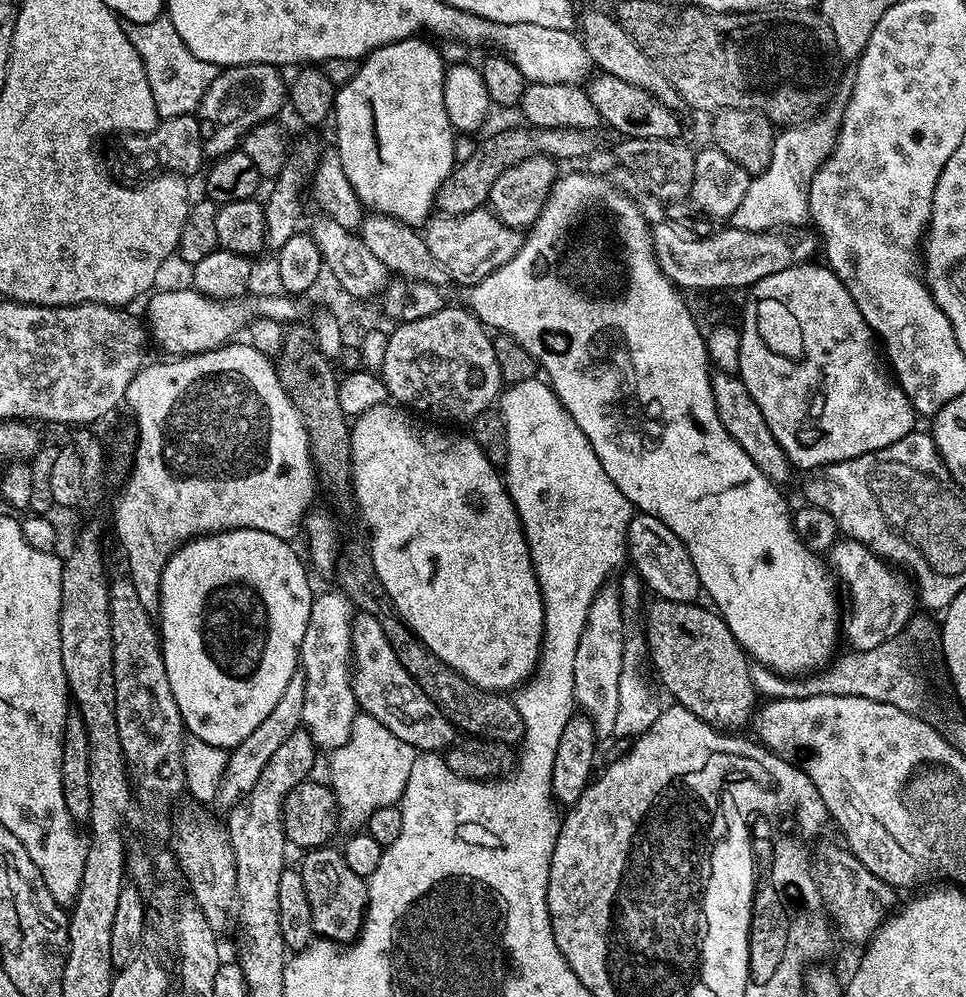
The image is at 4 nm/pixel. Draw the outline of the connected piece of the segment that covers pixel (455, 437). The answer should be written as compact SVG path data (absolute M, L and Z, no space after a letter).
M385 402L366 410L360 416L355 417L350 424L354 504L357 509L360 507L360 516L364 519L369 534L372 535L370 551L374 570L378 570L378 578L382 578L382 586L386 586L386 594L390 594L392 605L399 612L404 623L434 655L442 658L446 666L462 674L462 678L474 682L474 686L491 692L508 694L519 688L535 672L536 663L540 660L540 647L544 637L544 603L536 571L528 553L524 528L520 525L516 507L508 496L508 489L497 465L492 464L486 458L486 454L482 454L480 447L472 441L471 435L459 436L456 432L443 432L442 429L431 428L422 421L424 420L417 418L411 411L395 403Z

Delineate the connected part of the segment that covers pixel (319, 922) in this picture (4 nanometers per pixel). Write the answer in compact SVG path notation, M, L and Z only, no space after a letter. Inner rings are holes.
M325 846L305 851L304 861L298 864L298 870L302 874L302 882L310 898L313 933L317 937L325 936L328 939L325 941L344 946L361 935L366 923L368 886L365 877L354 874L354 870L346 866L343 851L339 847L332 847ZM332 940L337 940L337 942Z

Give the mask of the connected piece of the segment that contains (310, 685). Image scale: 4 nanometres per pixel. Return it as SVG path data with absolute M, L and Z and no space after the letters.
M339 590L324 592L313 599L310 622L302 634L299 671L304 673L306 702L302 705L302 728L310 733L317 749L331 750L350 738L358 714L352 689L352 618L354 609Z

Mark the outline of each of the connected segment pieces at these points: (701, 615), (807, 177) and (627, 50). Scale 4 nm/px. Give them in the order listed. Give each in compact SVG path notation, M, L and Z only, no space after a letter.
M652 598L645 610L644 616L649 620L646 629L647 655L650 664L656 667L664 688L673 697L675 703L690 710L702 722L712 725L717 730L740 730L744 723L751 721L754 709L758 704L758 693L752 681L750 657L740 643L730 634L726 622L720 613L711 607L703 608L700 602L687 604Z
M833 95L815 119L776 132L770 166L766 166L766 170L760 175L751 177L746 198L742 198L738 210L734 210L730 218L731 227L747 232L770 232L778 228L800 226L809 219L808 187L814 174L828 161L828 156L838 142L847 105L847 99L843 95Z
M588 12L585 16L583 13L578 20L578 35L583 40L593 65L601 73L622 78L624 82L630 82L632 86L646 90L670 109L680 110L685 107L678 90L674 90L674 86L661 74L658 66L654 66L654 62L646 58L646 54L642 54L642 50L632 41L630 34L626 34L626 30L622 30L622 26L609 13L608 16L604 12Z

